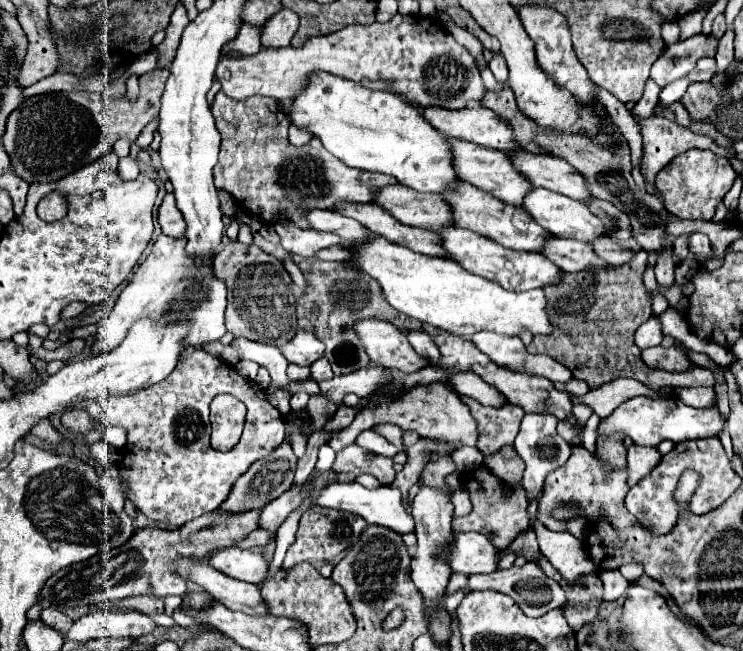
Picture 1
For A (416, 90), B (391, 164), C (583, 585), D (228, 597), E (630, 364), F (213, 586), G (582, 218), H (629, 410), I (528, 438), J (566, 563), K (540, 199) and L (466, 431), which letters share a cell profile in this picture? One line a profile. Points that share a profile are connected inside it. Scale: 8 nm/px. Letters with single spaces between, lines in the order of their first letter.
A
B
C
D F
E
G K
H
I
J
L

